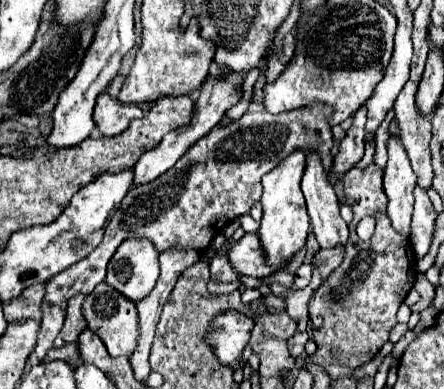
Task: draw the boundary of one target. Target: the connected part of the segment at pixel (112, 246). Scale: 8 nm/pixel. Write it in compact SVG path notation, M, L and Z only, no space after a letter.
M310 104L310 108L298 108L282 114L270 112L246 112L240 120L226 128L212 128L202 140L198 140L168 172L158 176L152 184L130 188L128 196L122 200L122 206L112 214L102 244L86 260L74 264L74 268L66 268L48 282L44 304L42 304L42 328L38 334L38 344L34 354L42 362L48 350L54 346L54 338L58 336L64 316L66 302L74 294L90 294L92 288L104 282L106 264L126 238L148 238L154 246L164 252L170 246L192 246L204 252L216 232L232 222L234 218L248 214L250 208L262 196L262 176L274 170L290 152L312 148L322 154L324 168L328 170L328 178L334 184L332 168L332 126L330 116L334 114L332 106L326 104Z

